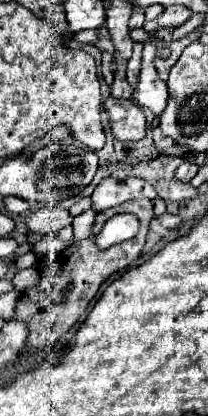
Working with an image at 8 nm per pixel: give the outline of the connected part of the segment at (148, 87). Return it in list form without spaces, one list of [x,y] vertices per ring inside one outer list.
[[[145,44],[139,82],[133,92],[133,102],[141,108],[149,108],[153,114],[161,114],[167,104],[167,88],[165,82],[159,78],[155,68],[155,46]]]

